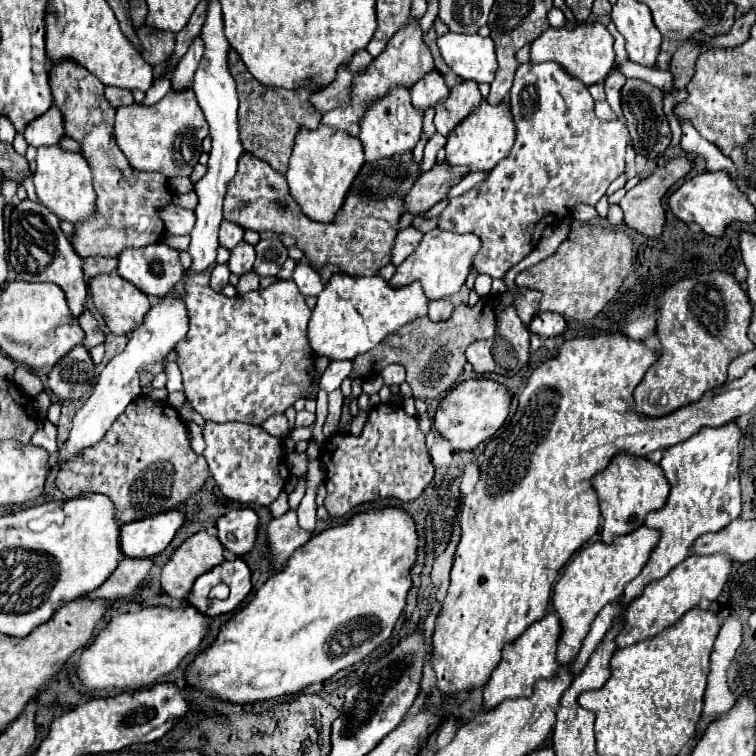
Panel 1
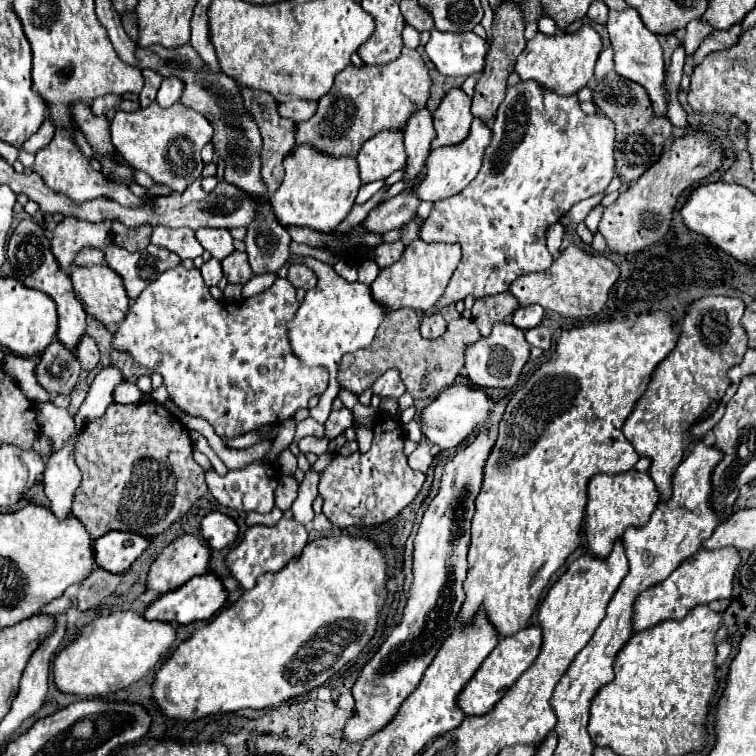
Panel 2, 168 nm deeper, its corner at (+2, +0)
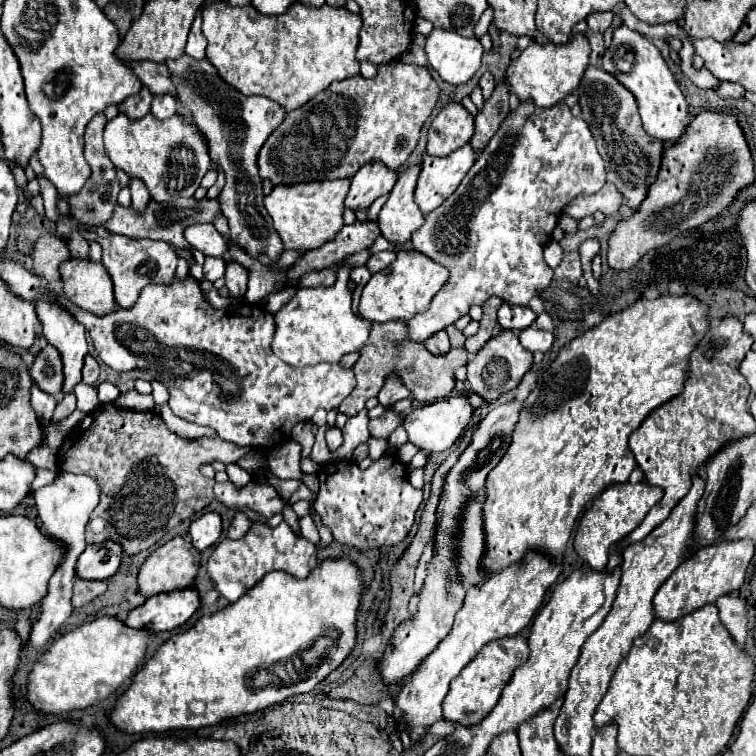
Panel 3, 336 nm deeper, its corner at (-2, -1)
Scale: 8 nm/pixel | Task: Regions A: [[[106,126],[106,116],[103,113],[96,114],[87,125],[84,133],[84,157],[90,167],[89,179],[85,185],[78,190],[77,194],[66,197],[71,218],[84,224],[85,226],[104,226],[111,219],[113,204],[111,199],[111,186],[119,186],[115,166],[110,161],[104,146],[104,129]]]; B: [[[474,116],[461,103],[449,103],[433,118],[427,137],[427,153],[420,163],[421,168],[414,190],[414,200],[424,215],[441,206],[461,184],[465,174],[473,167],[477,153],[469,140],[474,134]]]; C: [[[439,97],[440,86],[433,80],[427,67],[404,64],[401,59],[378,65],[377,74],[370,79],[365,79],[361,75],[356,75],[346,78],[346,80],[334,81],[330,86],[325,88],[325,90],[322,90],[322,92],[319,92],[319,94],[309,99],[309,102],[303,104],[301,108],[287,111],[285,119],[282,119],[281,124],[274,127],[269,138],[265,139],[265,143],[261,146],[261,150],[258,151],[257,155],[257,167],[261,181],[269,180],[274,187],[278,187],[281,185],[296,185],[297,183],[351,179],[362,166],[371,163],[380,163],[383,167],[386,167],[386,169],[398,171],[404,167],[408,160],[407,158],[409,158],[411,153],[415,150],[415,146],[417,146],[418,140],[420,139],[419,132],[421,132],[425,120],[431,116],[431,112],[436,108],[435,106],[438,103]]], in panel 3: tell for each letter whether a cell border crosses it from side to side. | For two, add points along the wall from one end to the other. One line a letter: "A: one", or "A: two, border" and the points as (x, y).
A: one
B: two, border (467, 143), (446, 155), (440, 156), (426, 153)
C: one

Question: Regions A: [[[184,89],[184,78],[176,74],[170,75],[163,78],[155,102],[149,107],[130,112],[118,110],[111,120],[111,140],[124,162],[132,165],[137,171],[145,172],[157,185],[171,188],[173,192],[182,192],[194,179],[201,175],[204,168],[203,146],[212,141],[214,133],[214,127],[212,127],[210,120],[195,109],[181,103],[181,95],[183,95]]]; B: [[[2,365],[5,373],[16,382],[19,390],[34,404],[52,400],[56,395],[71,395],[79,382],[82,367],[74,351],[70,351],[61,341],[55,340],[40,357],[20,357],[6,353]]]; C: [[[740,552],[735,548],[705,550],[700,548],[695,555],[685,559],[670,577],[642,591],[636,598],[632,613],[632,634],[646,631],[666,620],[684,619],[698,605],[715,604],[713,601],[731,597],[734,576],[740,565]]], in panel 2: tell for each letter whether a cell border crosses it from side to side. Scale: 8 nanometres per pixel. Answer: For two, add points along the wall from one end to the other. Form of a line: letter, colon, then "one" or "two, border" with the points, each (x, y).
A: two, border (180, 100), (167, 107), (163, 107), (155, 101)
B: two, border (38, 357), (35, 367), (36, 380), (52, 397)
C: one

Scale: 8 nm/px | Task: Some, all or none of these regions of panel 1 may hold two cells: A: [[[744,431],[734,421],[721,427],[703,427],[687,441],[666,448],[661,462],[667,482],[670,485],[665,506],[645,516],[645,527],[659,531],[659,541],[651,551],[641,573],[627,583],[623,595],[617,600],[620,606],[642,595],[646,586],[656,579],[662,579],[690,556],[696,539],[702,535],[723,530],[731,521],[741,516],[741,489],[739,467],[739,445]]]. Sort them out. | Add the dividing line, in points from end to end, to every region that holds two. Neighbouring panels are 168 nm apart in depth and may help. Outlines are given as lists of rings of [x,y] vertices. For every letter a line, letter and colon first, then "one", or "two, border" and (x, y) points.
A: one

